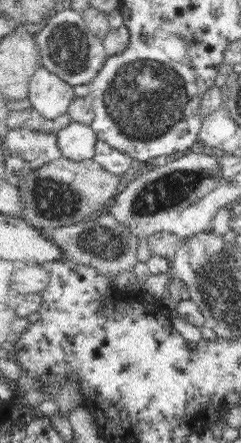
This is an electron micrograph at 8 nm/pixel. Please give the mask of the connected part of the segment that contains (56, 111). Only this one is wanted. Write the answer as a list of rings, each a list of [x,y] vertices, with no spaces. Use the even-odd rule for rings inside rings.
[[[40,65],[31,77],[28,98],[42,116],[56,120],[67,113],[75,95],[69,83]]]

